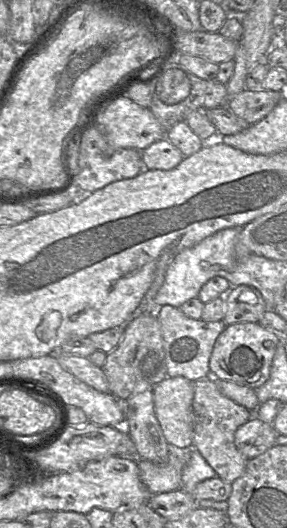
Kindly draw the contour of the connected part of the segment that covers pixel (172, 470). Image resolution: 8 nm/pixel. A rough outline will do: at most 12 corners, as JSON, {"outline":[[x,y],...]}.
{"outline":[[168,445],[165,464],[139,459],[151,495],[182,488],[190,447]]}

